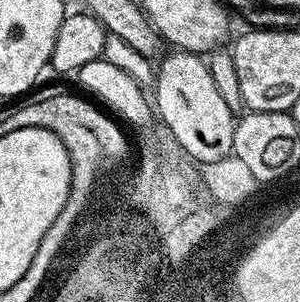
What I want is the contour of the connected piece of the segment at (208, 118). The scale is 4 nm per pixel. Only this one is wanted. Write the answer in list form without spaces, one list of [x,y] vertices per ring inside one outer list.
[[[178,49],[173,52],[162,63],[162,68],[156,71],[156,86],[158,85],[158,103],[156,111],[160,119],[170,126],[174,139],[194,159],[199,159],[199,164],[205,165],[212,162],[220,162],[233,152],[234,149],[234,119],[235,108],[228,101],[220,97],[212,73],[207,67],[207,60],[191,53],[185,49]]]

